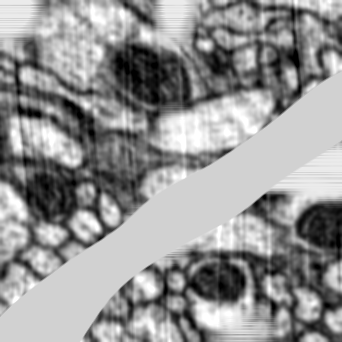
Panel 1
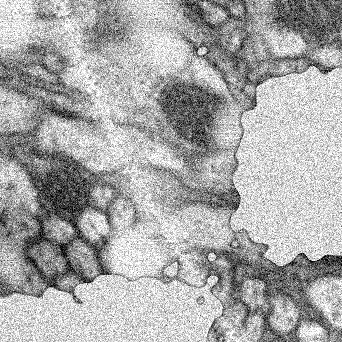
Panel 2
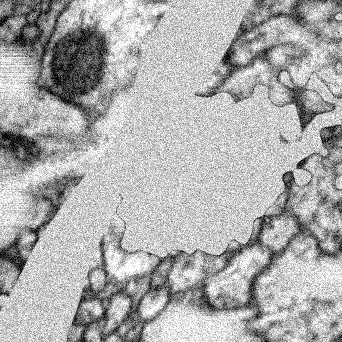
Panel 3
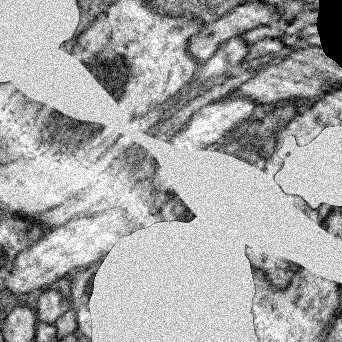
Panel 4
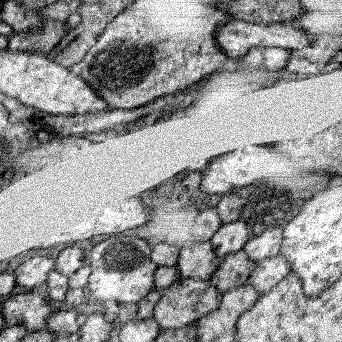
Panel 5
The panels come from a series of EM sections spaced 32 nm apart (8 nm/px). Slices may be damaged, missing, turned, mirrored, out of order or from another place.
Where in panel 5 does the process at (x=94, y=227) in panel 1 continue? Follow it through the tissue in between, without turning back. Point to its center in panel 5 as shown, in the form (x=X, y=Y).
(x=232, y=238)

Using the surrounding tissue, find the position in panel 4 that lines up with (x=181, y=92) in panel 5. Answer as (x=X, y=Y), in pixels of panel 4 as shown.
(x=151, y=114)

